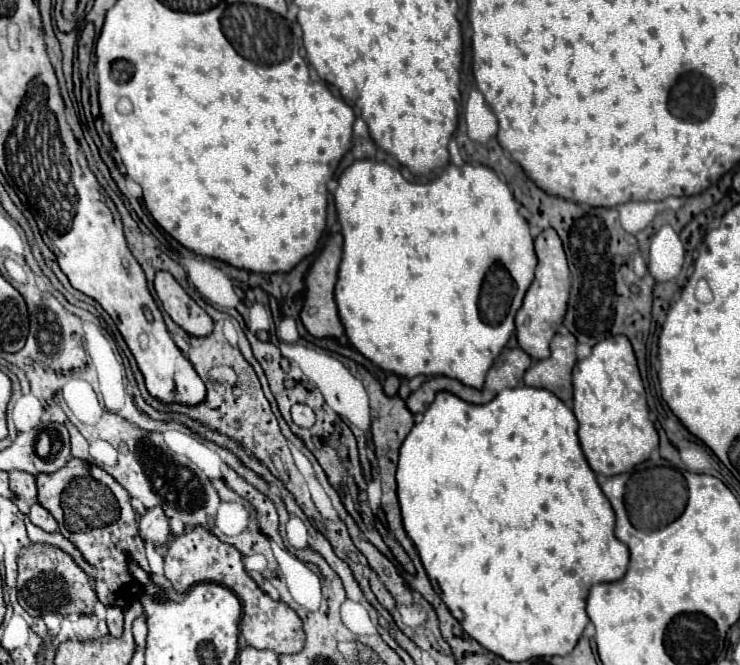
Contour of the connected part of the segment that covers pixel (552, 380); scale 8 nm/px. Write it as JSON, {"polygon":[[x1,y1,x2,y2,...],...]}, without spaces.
{"polygon":[[556,334,550,344,552,354,532,364,524,374,524,384,546,388,560,400,572,398,572,366,576,364,576,336]]}

